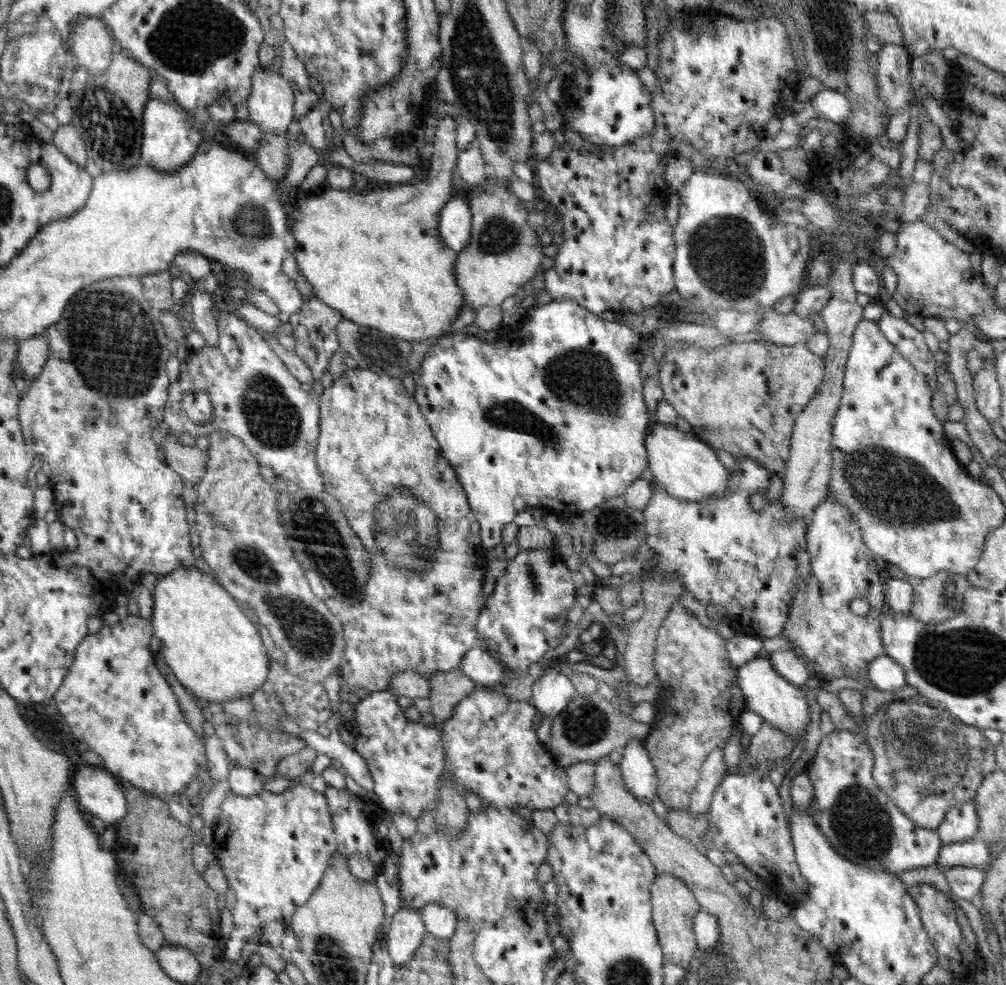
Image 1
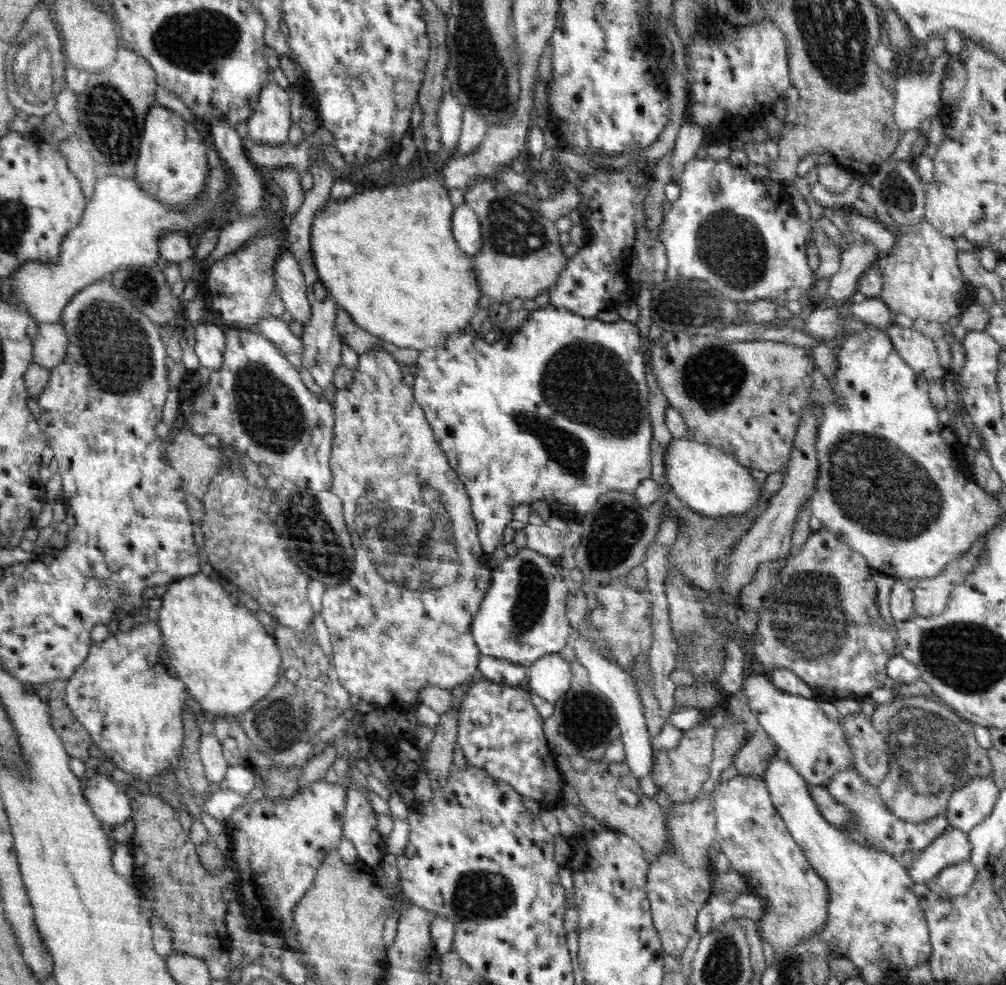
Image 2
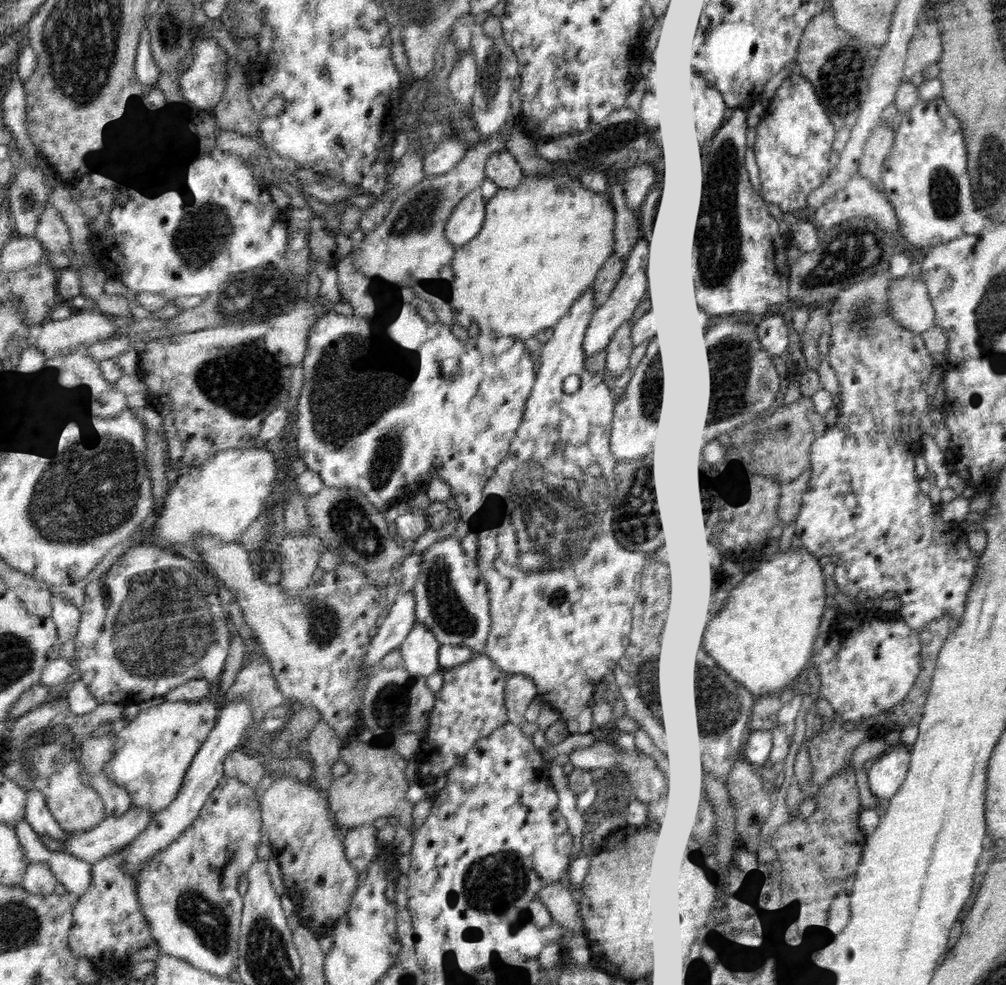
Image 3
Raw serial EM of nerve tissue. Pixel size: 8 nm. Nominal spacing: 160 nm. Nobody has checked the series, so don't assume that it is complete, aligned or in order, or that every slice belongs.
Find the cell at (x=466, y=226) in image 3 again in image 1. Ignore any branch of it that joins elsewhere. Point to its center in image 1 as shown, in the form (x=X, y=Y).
(x=456, y=220)

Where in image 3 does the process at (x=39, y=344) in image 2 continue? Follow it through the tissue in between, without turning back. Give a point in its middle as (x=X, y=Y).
(x=909, y=306)

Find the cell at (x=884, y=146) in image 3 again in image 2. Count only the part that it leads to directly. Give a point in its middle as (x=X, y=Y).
(x=81, y=163)

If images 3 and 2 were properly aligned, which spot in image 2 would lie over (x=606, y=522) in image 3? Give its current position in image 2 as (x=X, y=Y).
(x=350, y=546)

